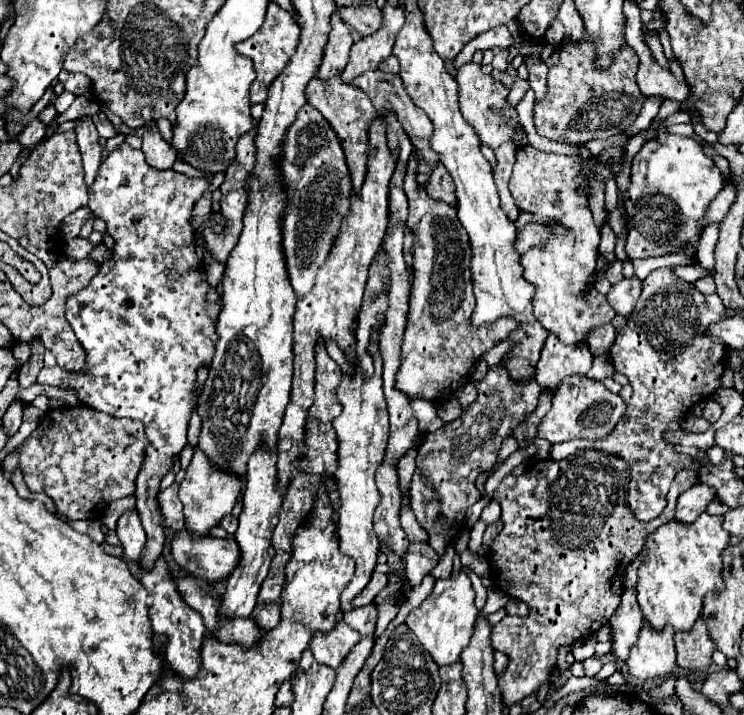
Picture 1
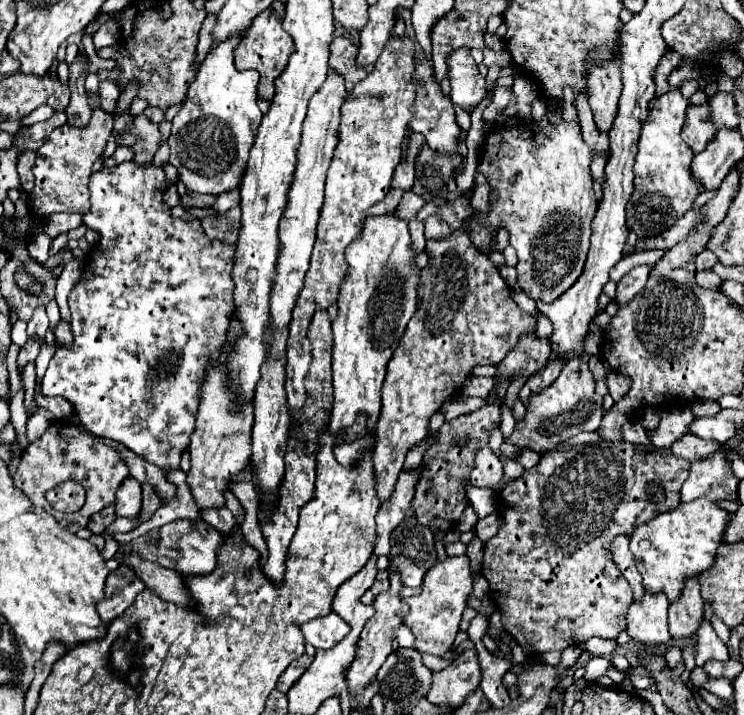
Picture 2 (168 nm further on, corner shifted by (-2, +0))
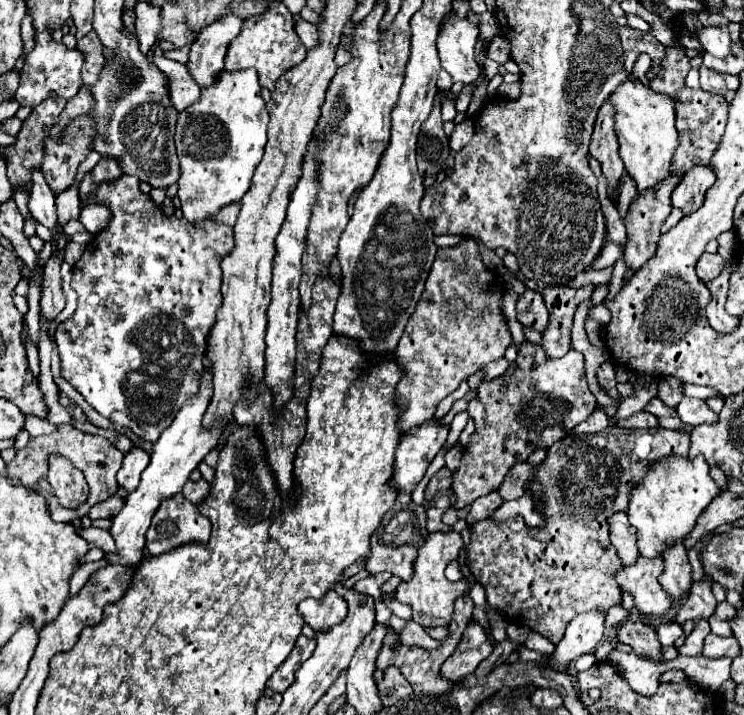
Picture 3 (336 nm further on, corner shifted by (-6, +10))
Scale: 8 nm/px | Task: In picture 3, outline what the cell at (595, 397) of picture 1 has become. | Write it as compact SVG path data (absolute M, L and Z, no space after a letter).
M524 344L518 352L518 372L506 382L502 376L494 378L492 382L480 386L480 402L486 408L486 428L480 432L474 432L470 438L470 446L464 450L460 468L452 480L452 490L458 496L456 508L464 508L466 504L472 504L476 498L490 494L498 490L498 486L504 480L504 474L510 470L510 466L518 460L526 460L530 452L536 448L550 448L554 442L566 436L566 432L574 430L580 422L584 422L594 410L596 410L596 396L588 388L586 372L584 372L584 356L576 350L570 350L562 358L548 358L540 346Z

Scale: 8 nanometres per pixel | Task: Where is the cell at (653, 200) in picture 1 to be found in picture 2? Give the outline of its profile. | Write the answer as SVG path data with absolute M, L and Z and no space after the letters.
M672 90L662 98L652 98L650 112L640 130L638 154L634 164L634 194L626 206L626 226L638 236L656 236L664 232L676 218L690 210L696 196L702 192L696 178L690 174L692 150L680 138L680 126L684 120L688 100L680 90Z

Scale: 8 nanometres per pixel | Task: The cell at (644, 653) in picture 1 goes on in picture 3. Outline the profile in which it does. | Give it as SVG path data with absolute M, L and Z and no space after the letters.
M640 556L636 564L626 566L616 574L618 586L626 588L632 594L634 608L644 616L664 616L672 606L668 594L658 582L662 570L664 564L660 558L648 560Z

